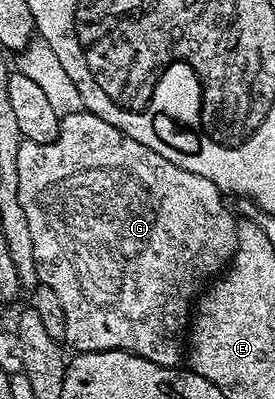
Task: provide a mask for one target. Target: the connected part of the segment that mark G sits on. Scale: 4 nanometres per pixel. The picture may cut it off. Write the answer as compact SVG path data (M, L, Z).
M84 109L60 118L59 132L53 141L23 142L21 150L17 152L17 193L21 197L21 209L25 209L25 221L29 221L29 233L33 233L33 261L37 265L39 283L53 289L61 301L61 309L65 309L66 342L72 343L76 347L74 350L79 353L124 351L145 357L145 361L153 361L162 367L179 367L185 355L185 336L189 331L193 300L200 294L204 284L214 280L226 268L237 249L237 219L231 216L230 209L223 204L225 196L217 189L217 185L197 173L189 173L173 165L173 161L165 161L161 153L145 149L141 141L133 141L133 137L121 133L121 129L109 125L109 121L101 121L101 117Z

